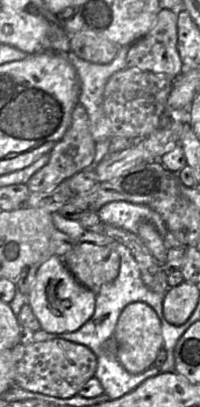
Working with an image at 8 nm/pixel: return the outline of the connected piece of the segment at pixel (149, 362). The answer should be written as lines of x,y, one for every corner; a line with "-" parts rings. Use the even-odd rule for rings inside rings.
144,302
128,304
119,315
114,340
117,344
117,359
127,372
139,374
146,371
153,366
157,353
163,348
162,329
156,312

